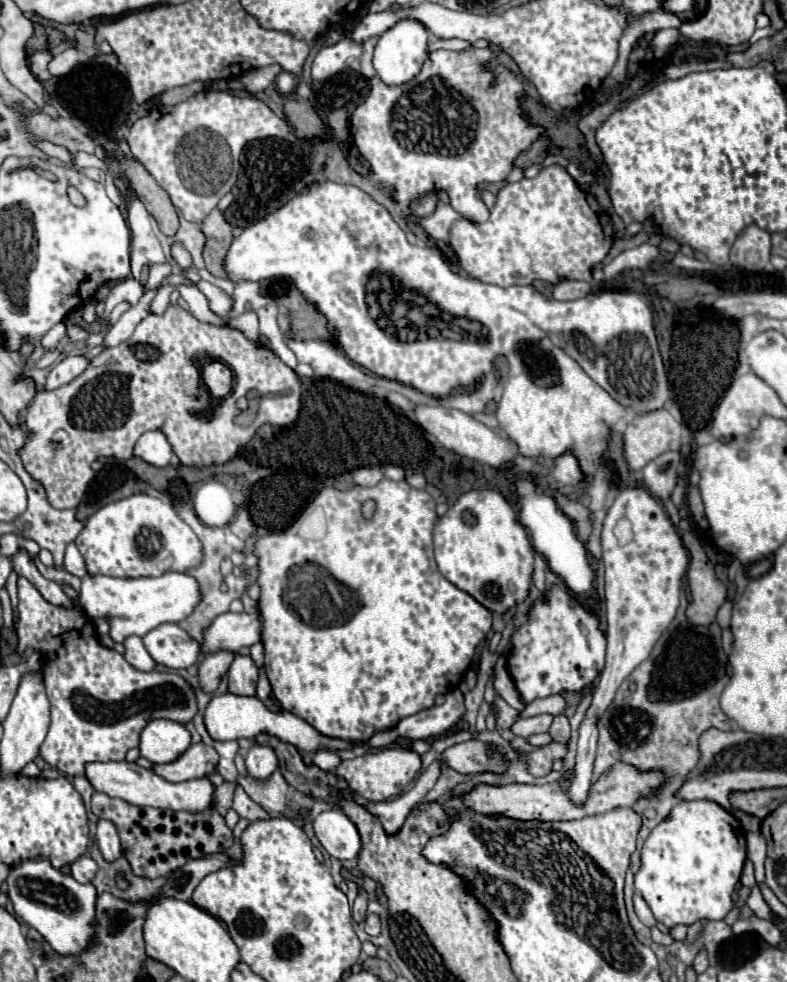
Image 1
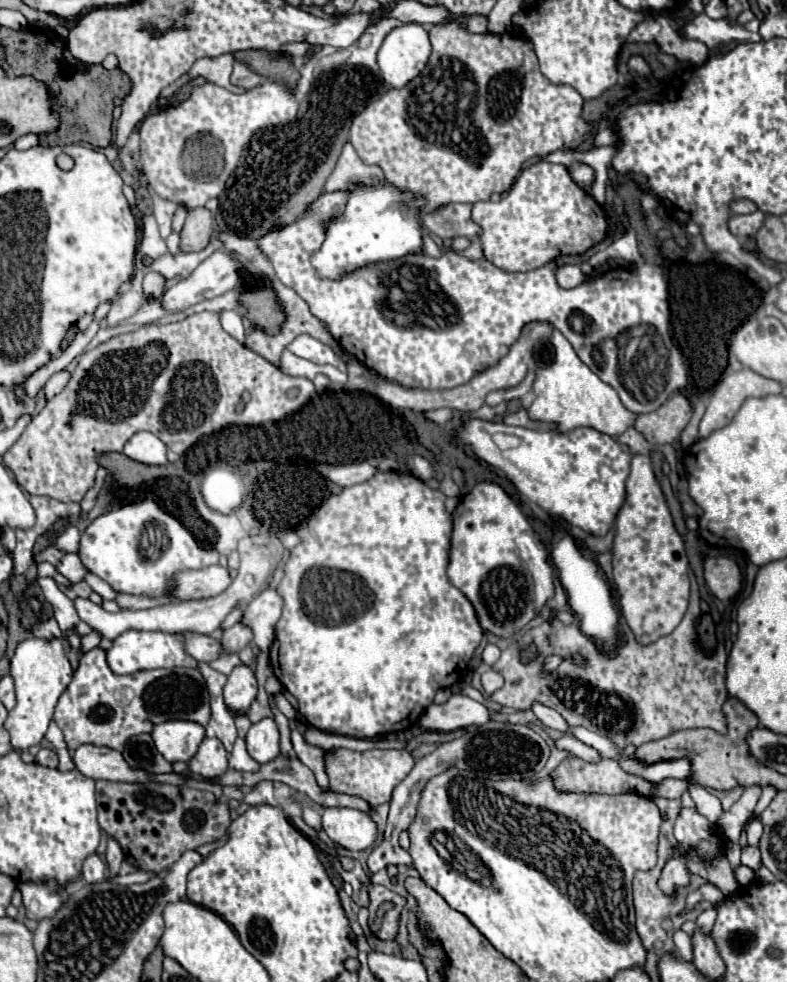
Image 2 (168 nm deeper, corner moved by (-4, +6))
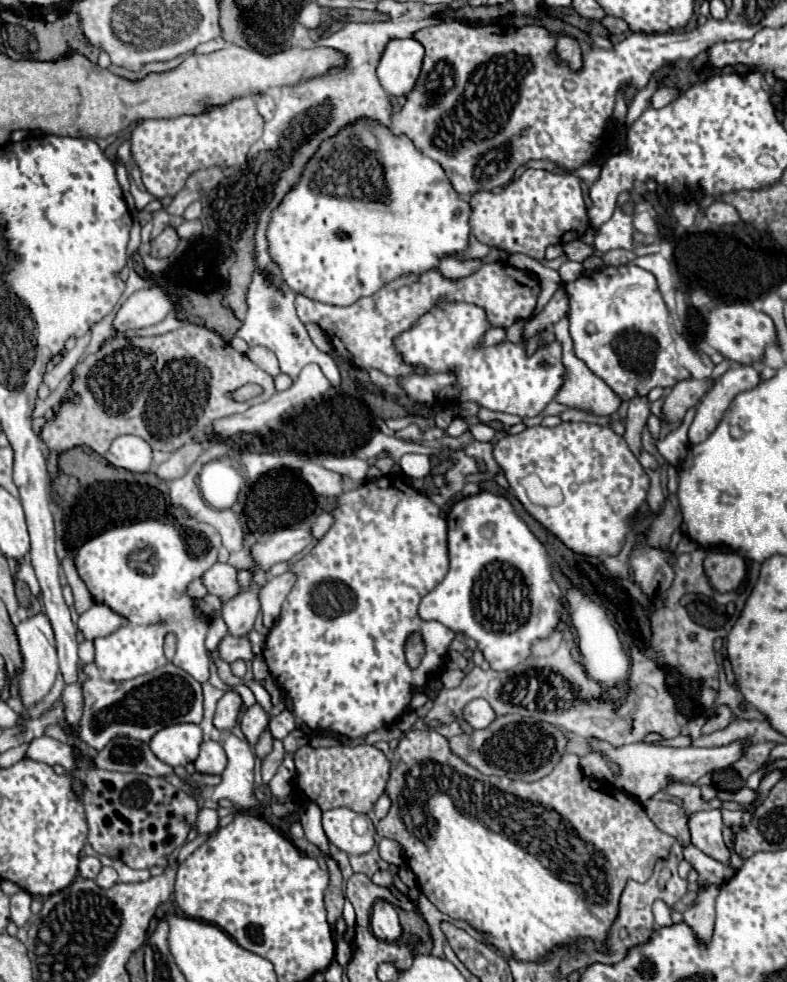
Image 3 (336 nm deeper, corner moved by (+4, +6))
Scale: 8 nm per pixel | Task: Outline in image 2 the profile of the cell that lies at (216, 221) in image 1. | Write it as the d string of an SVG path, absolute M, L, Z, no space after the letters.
M206 207L190 209L186 223L180 231L182 251L202 251L214 233L214 219Z

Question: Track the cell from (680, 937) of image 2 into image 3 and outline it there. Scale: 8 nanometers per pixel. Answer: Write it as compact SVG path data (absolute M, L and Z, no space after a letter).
M656 901L652 911L654 911L654 919L656 919L658 927L672 927L674 925L670 919L670 909L664 905L664 901Z

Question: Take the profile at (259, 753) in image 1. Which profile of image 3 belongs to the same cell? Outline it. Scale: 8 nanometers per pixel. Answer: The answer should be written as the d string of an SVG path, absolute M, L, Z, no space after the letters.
M256 703L254 707L250 707L244 715L242 715L242 721L240 721L240 727L242 727L242 733L248 741L250 747L256 747L256 743L260 741L262 733L266 731L268 727L268 713Z

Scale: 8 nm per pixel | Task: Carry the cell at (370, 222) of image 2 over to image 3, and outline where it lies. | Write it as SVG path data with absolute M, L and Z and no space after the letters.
M358 121L358 123L342 129L336 137L322 143L318 153L306 165L302 181L298 183L298 187L292 189L284 197L282 205L272 213L270 227L268 227L268 241L270 241L272 259L278 263L284 281L288 283L288 287L294 293L302 293L310 299L330 303L330 305L352 305L358 297L366 297L366 295L376 293L384 283L396 279L400 275L406 275L406 273L418 273L420 275L428 269L436 269L440 257L464 251L466 245L468 245L468 233L470 233L468 217L470 217L470 205L466 201L462 201L460 195L450 187L450 181L446 179L446 173L442 171L442 167L436 161L422 155L412 145L412 141L408 137L404 137L404 135L396 137L386 127L376 127L374 123Z

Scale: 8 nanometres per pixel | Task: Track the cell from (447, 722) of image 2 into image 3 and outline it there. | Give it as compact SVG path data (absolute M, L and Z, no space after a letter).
M474 699L470 701L470 705L466 705L466 709L462 709L462 717L474 727L474 729L484 729L488 727L496 713L494 709L488 705L488 701L482 701L482 699Z

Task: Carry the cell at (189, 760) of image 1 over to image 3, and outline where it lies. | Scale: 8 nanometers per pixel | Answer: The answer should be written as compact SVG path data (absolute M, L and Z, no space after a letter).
M204 741L200 745L200 755L194 761L194 767L198 773L208 773L208 775L220 775L226 767L224 763L224 749L216 741Z

